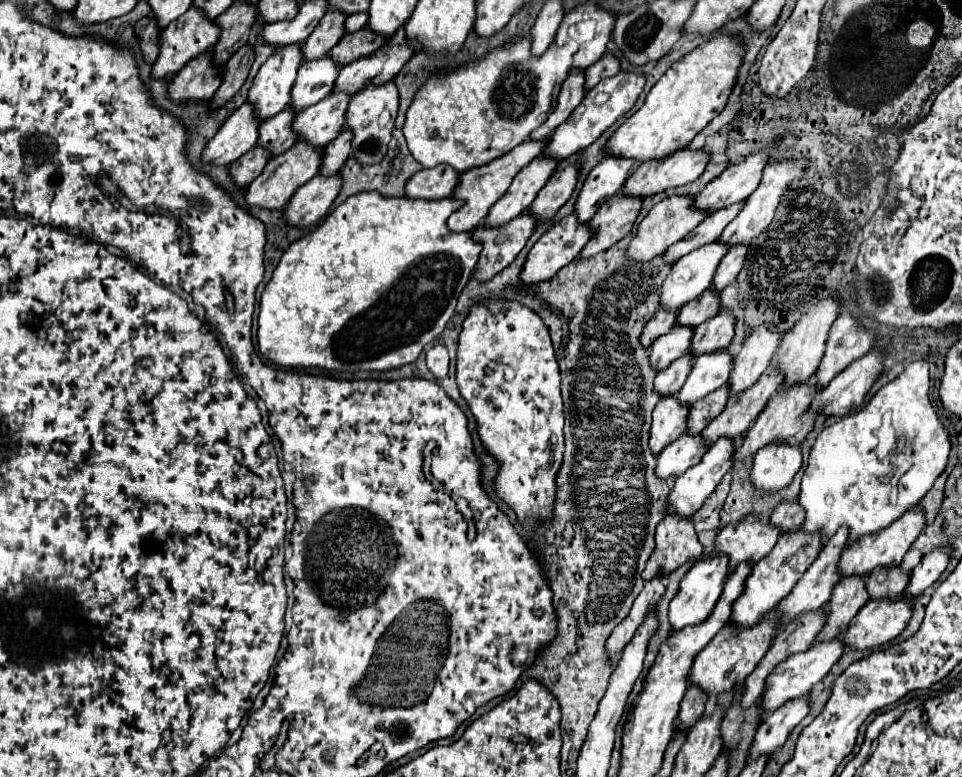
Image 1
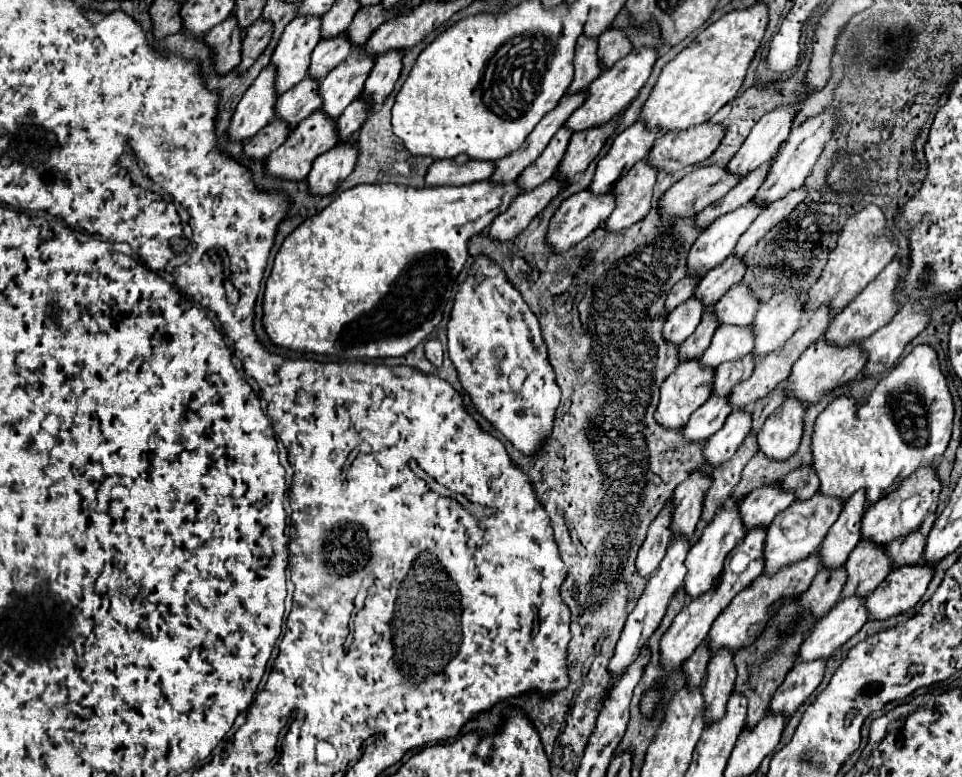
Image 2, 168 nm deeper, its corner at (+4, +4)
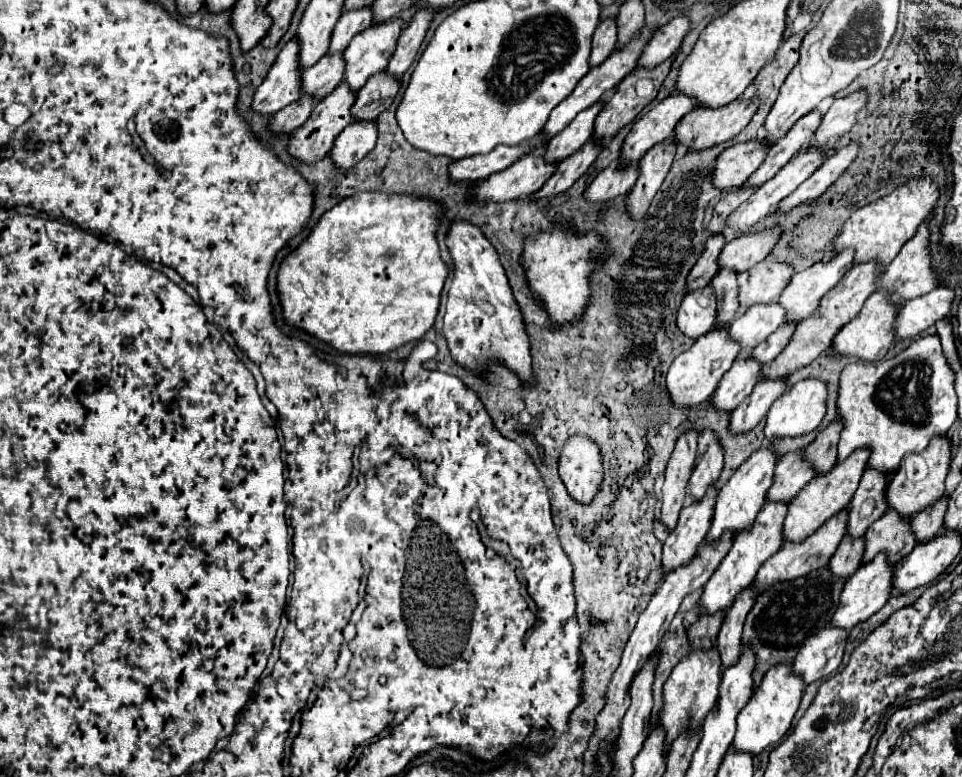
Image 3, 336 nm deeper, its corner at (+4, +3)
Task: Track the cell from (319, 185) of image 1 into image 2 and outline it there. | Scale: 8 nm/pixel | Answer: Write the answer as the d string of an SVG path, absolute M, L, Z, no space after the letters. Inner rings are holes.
M340 143L332 147L328 153L320 155L308 173L308 193L310 195L332 195L340 183L352 173L356 163L358 147L356 143Z

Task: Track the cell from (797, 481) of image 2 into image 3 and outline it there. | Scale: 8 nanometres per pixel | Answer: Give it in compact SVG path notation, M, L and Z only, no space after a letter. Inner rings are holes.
M838 420L830 422L826 428L822 428L816 436L816 440L806 448L806 460L814 464L814 470L818 474L828 472L836 464L838 456L838 436L842 432L842 424Z

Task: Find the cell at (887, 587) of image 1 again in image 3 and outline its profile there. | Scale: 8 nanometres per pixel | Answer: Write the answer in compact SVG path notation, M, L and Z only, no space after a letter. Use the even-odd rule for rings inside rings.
M946 496L936 500L930 508L924 508L914 516L912 530L916 534L918 542L926 542L942 532L942 516L946 514Z

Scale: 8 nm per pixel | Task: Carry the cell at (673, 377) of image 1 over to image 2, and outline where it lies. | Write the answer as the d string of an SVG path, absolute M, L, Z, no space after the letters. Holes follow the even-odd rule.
M708 307L708 309L704 311L702 321L700 321L700 325L696 327L696 331L694 331L682 345L678 345L678 355L680 355L680 359L690 361L690 359L700 357L702 351L706 351L706 347L710 345L710 339L712 339L712 335L714 335L716 327L718 327L718 323L716 323L716 319L714 319L714 315L712 315L712 307Z

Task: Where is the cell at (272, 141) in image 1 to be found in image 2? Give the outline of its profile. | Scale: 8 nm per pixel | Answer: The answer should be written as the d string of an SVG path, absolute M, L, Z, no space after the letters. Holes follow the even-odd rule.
M306 77L296 87L292 87L290 91L278 97L276 119L282 119L284 123L288 123L288 129L292 131L312 111L320 109L320 105L322 105L322 99L318 97L318 81Z

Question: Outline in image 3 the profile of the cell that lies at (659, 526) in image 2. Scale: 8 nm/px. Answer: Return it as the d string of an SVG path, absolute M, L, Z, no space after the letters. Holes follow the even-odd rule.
M690 428L690 432L682 432L682 436L676 440L674 452L668 460L666 466L666 480L664 480L664 498L662 498L662 520L670 526L670 530L674 528L682 502L684 502L684 494L686 494L686 486L688 486L688 478L692 474L692 466L694 466L694 458L696 458L696 436L698 432L694 432Z

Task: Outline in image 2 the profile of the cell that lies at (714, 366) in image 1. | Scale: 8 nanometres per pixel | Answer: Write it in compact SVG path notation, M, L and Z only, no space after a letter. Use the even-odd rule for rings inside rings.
M724 325L718 327L710 347L704 351L704 355L698 359L702 367L716 369L724 361L742 359L754 349L754 335L752 327L732 327Z

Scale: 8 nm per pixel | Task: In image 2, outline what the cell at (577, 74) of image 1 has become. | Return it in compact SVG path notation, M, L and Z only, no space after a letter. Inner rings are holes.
M580 35L578 43L576 43L576 53L574 53L574 81L568 87L568 95L574 93L582 93L602 71L598 65L598 57L596 57L596 47L598 41Z

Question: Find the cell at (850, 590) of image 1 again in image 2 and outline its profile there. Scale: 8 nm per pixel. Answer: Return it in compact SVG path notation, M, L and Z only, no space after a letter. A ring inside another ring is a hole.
M862 539L858 547L850 553L844 569L848 573L848 579L840 599L866 597L892 571L892 561L886 557L882 547L876 547L874 543Z

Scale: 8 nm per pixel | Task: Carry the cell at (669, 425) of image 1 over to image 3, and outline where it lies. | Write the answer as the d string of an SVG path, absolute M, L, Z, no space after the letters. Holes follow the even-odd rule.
M712 328L710 332L706 332L706 336L700 336L696 344L690 350L682 352L668 370L666 382L672 400L678 406L702 404L706 398L710 398L710 394L714 394L720 378L732 366L738 354L740 354L738 344L734 344L734 340L726 340L726 328Z

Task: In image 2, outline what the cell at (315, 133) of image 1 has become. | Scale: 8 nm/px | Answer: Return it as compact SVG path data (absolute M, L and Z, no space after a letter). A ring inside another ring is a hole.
M356 47L346 63L338 65L330 75L326 75L320 83L318 95L322 97L322 111L334 121L338 119L344 109L358 99L362 93L364 79L368 77L370 69L374 65L374 59L366 55L364 47Z

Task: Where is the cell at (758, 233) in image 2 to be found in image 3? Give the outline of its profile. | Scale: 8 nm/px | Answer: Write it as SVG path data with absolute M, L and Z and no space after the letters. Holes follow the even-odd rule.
M848 144L848 146L840 148L840 150L836 150L836 154L830 156L830 158L826 158L824 164L822 164L800 188L796 188L788 198L784 198L784 200L776 206L776 210L778 210L778 212L788 212L788 210L792 210L794 206L802 204L802 202L816 200L816 198L818 198L820 194L824 194L826 188L828 188L830 184L834 184L834 182L838 180L838 176L854 162L858 150L860 150L858 144Z

